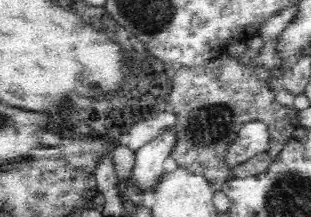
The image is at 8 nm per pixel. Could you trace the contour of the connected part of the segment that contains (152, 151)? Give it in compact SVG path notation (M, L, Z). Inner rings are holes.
M175 124L163 126L152 140L135 152L132 181L136 181L136 185L144 185L146 190L151 190L157 183L160 173L164 171L162 164L174 148L176 132L178 129Z

